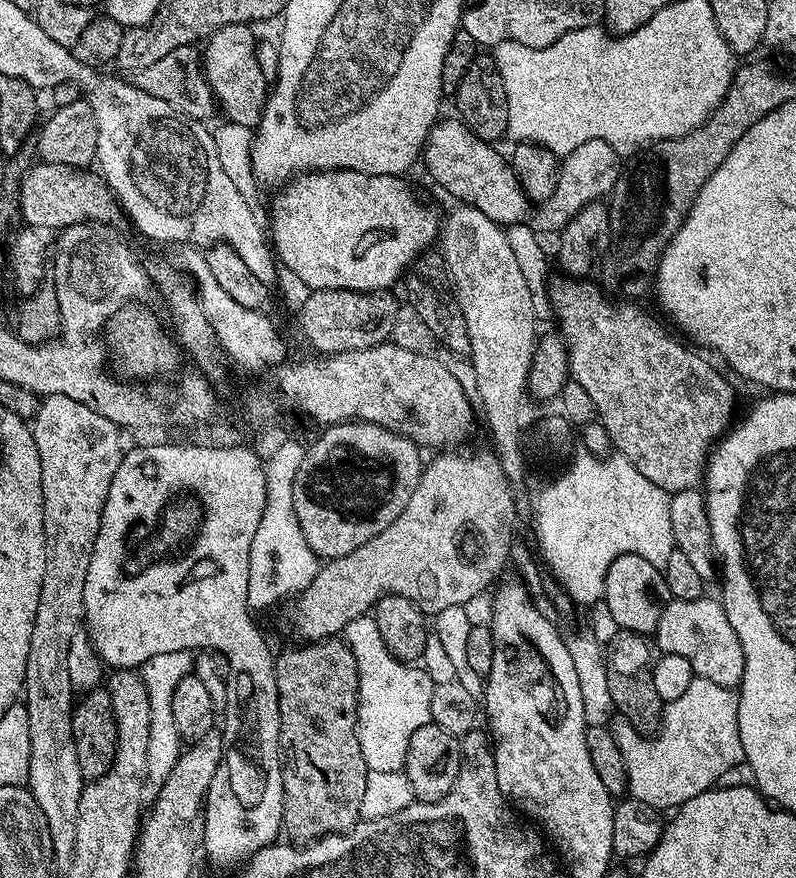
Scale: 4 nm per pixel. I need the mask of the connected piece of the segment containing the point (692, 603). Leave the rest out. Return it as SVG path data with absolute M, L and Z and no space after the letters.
M705 594L697 600L669 599L662 618L658 618L654 644L661 653L669 652L686 658L699 679L718 682L718 686L736 690L744 673L742 642L738 642L738 634L734 626L730 626L723 604L713 597L711 600L710 596Z

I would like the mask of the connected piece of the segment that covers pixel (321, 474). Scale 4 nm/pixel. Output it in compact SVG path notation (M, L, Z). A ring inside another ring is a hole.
M367 420L330 424L321 432L324 433L312 445L305 447L298 474L294 474L294 514L302 528L302 538L306 538L306 546L314 550L317 558L329 561L350 554L350 550L358 550L358 546L370 542L374 534L382 534L382 530L406 510L406 502L410 502L410 494L414 494L420 481L422 448L409 436L401 436Z

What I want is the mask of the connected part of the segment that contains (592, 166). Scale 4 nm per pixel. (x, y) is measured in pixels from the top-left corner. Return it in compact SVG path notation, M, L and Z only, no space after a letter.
M601 140L582 142L578 150L570 150L570 154L563 157L554 194L550 199L543 201L537 207L540 209L530 218L532 228L540 234L559 233L560 229L566 227L578 214L578 210L582 210L582 206L603 201L611 193L612 187L620 181L622 171L620 160L621 153L616 152L614 146L610 146L610 142Z

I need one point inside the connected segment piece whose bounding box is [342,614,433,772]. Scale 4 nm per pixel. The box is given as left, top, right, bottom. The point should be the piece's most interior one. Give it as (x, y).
(393, 699)

